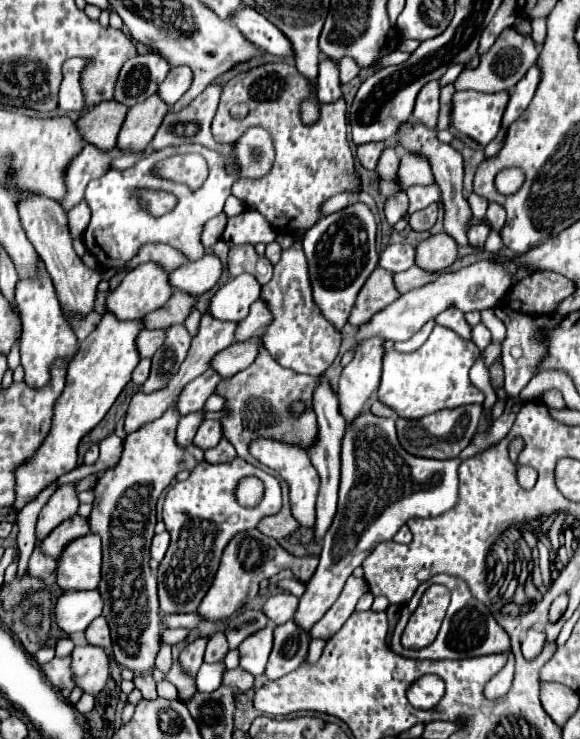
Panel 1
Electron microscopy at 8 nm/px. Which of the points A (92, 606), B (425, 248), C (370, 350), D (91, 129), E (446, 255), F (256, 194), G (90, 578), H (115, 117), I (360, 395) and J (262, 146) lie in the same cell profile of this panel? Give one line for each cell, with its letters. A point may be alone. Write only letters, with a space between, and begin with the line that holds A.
A
B E
C I
D H
F
G
J

